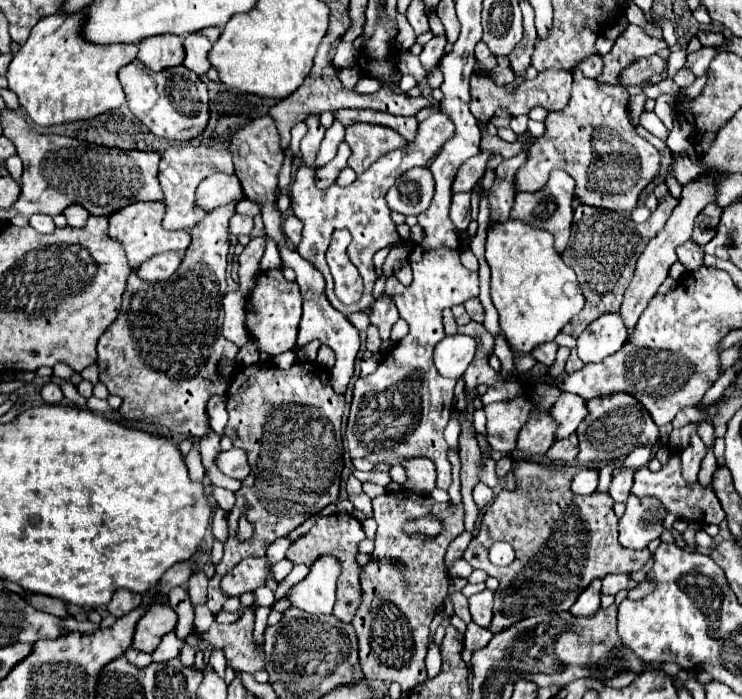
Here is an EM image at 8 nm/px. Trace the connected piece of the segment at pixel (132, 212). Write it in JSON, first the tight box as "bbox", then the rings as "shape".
{"bbox":[108,201,190,271],"shape":[[[148,201],[148,203],[134,203],[128,205],[120,211],[114,211],[108,221],[110,221],[110,237],[118,239],[128,255],[130,267],[132,271],[142,265],[146,259],[150,259],[152,255],[160,253],[160,251],[178,251],[184,253],[190,245],[190,233],[186,229],[180,231],[168,231],[162,227],[162,219],[164,219],[164,203],[162,201]]]}

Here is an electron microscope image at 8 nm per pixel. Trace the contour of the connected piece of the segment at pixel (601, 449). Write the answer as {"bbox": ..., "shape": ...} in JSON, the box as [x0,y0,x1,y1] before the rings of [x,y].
{"bbox":[576,393,660,465],"shape":[[[614,393],[610,397],[590,399],[586,405],[588,405],[588,417],[576,429],[578,447],[580,447],[576,455],[576,463],[586,465],[592,461],[614,461],[626,457],[636,447],[660,445],[658,427],[654,425],[650,413],[632,395]]]}

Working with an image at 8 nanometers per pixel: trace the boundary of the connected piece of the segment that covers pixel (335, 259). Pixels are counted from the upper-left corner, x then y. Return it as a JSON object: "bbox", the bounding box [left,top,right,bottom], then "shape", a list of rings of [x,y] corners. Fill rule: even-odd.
{"bbox":[326,229,364,305],"shape":[[[344,229],[336,231],[332,235],[332,243],[330,243],[328,253],[326,253],[326,261],[328,261],[332,277],[334,277],[336,297],[344,305],[352,305],[352,303],[360,301],[362,291],[364,291],[362,277],[348,257],[350,241],[352,241],[352,235],[348,231],[344,231]]]}

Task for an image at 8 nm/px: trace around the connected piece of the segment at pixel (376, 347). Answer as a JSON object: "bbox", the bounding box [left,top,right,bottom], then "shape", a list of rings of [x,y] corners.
{"bbox":[366,325,382,353],"shape":[[[374,325],[368,327],[368,339],[366,339],[366,347],[368,351],[372,353],[380,353],[380,345],[382,345],[382,339],[378,335],[378,329],[374,329]]]}

